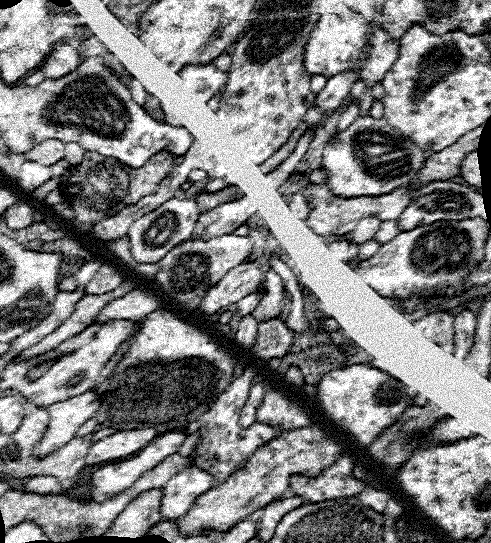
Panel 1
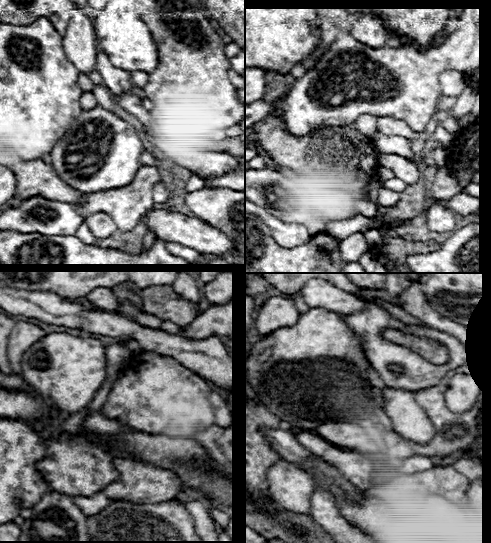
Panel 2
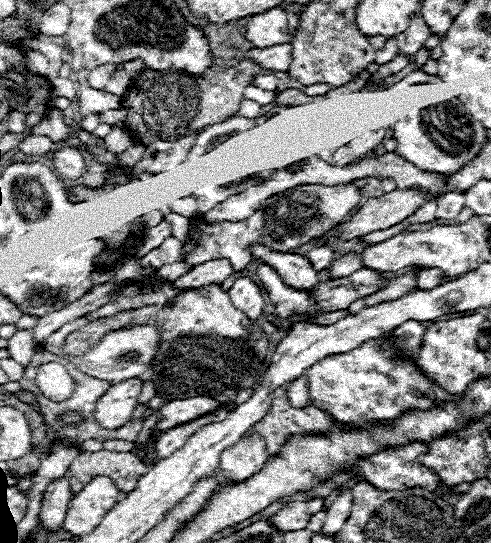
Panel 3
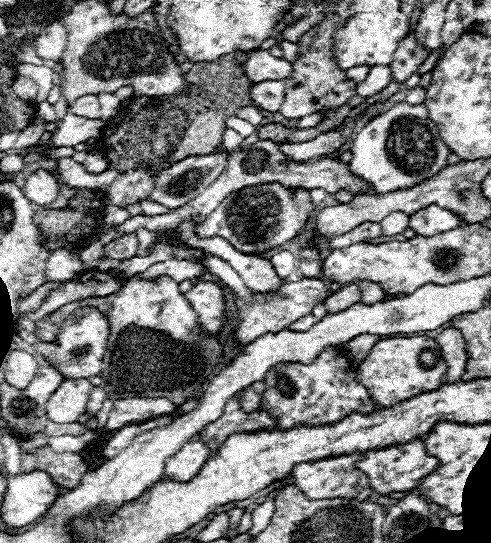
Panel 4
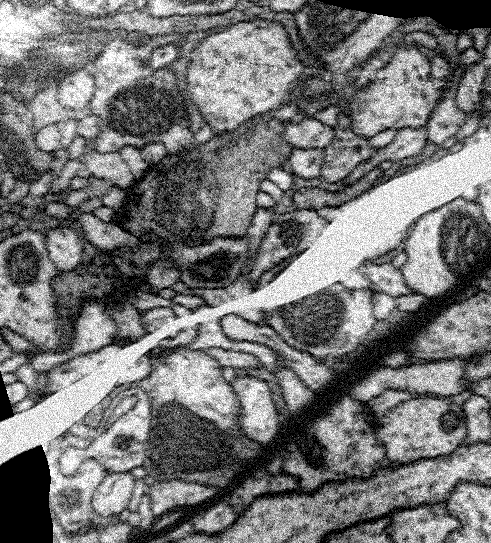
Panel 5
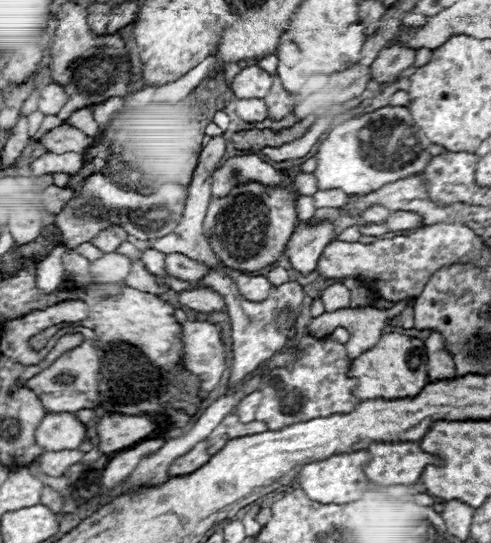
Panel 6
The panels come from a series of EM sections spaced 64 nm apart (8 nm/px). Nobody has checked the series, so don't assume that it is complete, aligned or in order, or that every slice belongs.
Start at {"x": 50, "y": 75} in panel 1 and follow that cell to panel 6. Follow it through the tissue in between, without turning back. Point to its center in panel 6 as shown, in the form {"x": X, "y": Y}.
{"x": 124, "y": 15}

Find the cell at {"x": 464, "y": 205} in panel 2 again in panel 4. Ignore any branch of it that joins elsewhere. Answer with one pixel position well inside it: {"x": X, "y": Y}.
{"x": 12, "y": 165}

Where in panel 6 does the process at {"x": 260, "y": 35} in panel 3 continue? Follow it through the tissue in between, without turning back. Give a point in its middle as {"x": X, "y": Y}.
{"x": 254, "y": 82}

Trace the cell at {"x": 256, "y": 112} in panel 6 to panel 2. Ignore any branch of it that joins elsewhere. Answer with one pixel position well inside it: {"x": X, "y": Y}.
{"x": 350, "y": 80}

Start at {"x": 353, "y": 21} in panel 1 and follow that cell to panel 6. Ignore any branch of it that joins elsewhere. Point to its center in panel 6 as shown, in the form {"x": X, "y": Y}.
{"x": 322, "y": 42}

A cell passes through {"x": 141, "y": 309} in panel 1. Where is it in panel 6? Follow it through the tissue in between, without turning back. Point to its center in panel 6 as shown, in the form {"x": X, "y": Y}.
{"x": 207, "y": 300}

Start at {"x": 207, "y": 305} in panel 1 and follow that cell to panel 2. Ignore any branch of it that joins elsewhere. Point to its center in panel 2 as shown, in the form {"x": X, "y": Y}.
{"x": 198, "y": 235}

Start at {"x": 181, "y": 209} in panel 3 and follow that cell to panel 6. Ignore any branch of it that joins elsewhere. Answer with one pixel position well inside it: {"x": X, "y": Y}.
{"x": 188, "y": 238}

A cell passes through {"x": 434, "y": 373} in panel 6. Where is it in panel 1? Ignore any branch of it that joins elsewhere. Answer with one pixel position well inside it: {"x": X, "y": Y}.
{"x": 437, "y": 329}

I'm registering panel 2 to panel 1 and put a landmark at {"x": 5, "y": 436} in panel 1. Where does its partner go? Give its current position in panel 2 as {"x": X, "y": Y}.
{"x": 458, "y": 413}

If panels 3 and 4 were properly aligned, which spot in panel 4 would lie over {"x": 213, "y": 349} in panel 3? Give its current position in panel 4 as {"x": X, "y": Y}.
{"x": 164, "y": 348}

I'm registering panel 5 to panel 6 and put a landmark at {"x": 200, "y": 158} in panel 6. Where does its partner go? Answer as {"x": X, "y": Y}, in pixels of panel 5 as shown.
{"x": 254, "y": 215}

